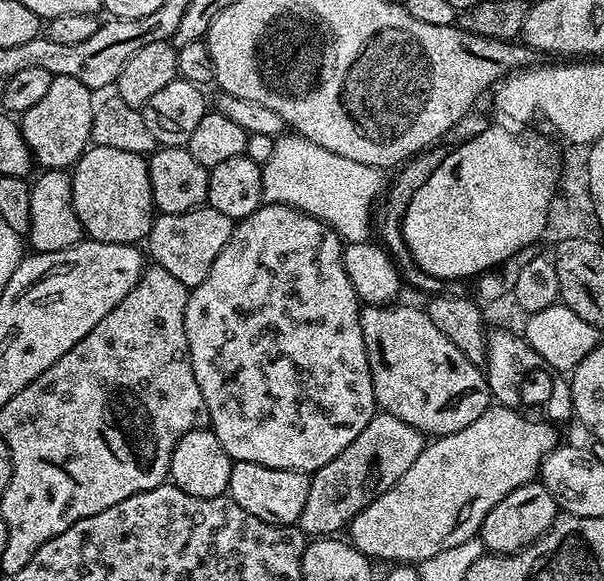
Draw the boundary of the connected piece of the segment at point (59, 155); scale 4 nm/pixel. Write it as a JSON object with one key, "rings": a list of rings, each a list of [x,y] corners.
{"rings":[[[55,75],[52,85],[48,85],[48,93],[44,93],[42,100],[36,101],[36,105],[32,105],[32,109],[21,112],[22,136],[28,145],[33,162],[37,166],[39,163],[39,168],[51,171],[73,168],[79,157],[86,152],[86,148],[91,146],[90,134],[92,133],[92,121],[96,110],[94,95],[95,92],[88,85],[84,85],[84,81],[76,81],[76,77]]]}

